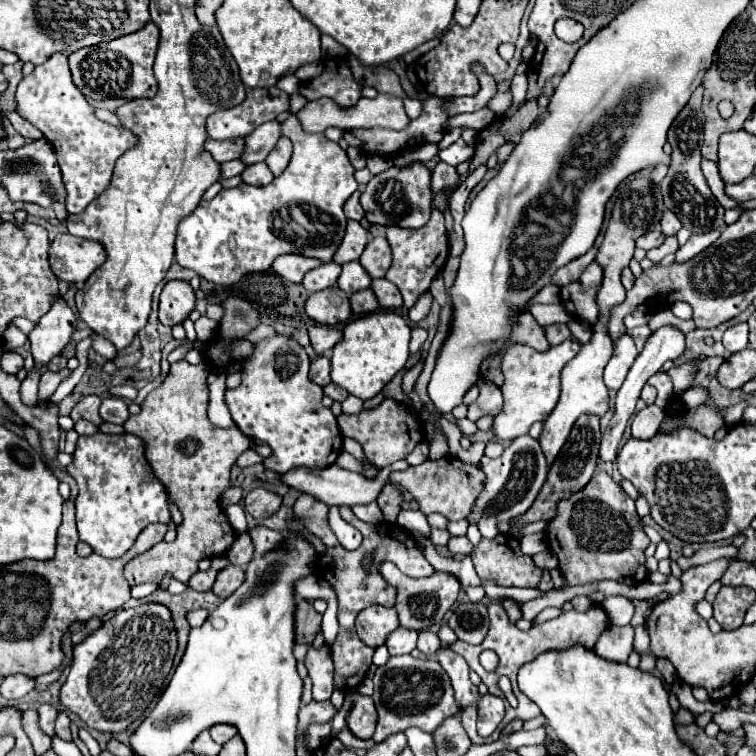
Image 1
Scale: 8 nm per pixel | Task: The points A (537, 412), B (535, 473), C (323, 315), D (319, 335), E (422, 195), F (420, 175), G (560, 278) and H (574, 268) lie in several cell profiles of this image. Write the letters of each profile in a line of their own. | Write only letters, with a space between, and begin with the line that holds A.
A
B
C
D
E F
G H

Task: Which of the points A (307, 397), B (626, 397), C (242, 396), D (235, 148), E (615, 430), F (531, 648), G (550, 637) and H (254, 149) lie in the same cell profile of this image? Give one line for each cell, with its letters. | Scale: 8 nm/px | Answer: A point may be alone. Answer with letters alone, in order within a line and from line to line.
A C
B E
D
F G
H

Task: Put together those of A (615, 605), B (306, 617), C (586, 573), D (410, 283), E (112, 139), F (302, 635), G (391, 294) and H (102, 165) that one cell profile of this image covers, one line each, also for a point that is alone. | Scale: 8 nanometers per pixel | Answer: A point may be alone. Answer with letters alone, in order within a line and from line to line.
A
B F
C
D
E H
G

